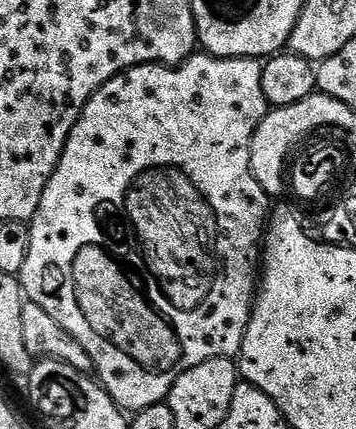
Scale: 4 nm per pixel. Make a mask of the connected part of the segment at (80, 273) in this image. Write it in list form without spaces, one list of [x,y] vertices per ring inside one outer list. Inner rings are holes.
[[[194,53],[185,62],[176,65],[142,63],[141,66],[133,67],[130,71],[123,71],[111,81],[107,81],[89,98],[87,105],[82,109],[81,115],[77,119],[76,125],[71,129],[69,140],[66,141],[65,148],[61,154],[61,160],[57,162],[53,176],[47,181],[46,188],[43,189],[42,200],[39,201],[38,211],[29,223],[31,249],[27,249],[27,261],[23,261],[23,269],[19,276],[22,292],[27,296],[28,302],[47,309],[47,313],[51,313],[51,317],[55,317],[55,321],[59,321],[59,325],[63,325],[63,329],[67,329],[67,333],[71,333],[71,337],[75,337],[75,341],[79,341],[79,345],[83,345],[83,349],[87,349],[87,353],[93,362],[93,371],[96,378],[101,386],[104,387],[105,392],[113,398],[114,403],[126,413],[136,413],[156,403],[166,402],[169,397],[169,391],[175,385],[175,381],[187,369],[191,369],[195,365],[203,365],[203,361],[228,359],[241,354],[243,337],[247,333],[249,318],[253,316],[255,296],[259,290],[259,264],[263,259],[263,236],[266,234],[267,220],[271,215],[270,196],[266,195],[265,190],[261,188],[251,169],[253,135],[256,133],[258,125],[265,120],[265,116],[271,110],[269,102],[266,101],[263,93],[261,68],[262,64],[256,59],[218,59],[217,56],[208,53]]]

